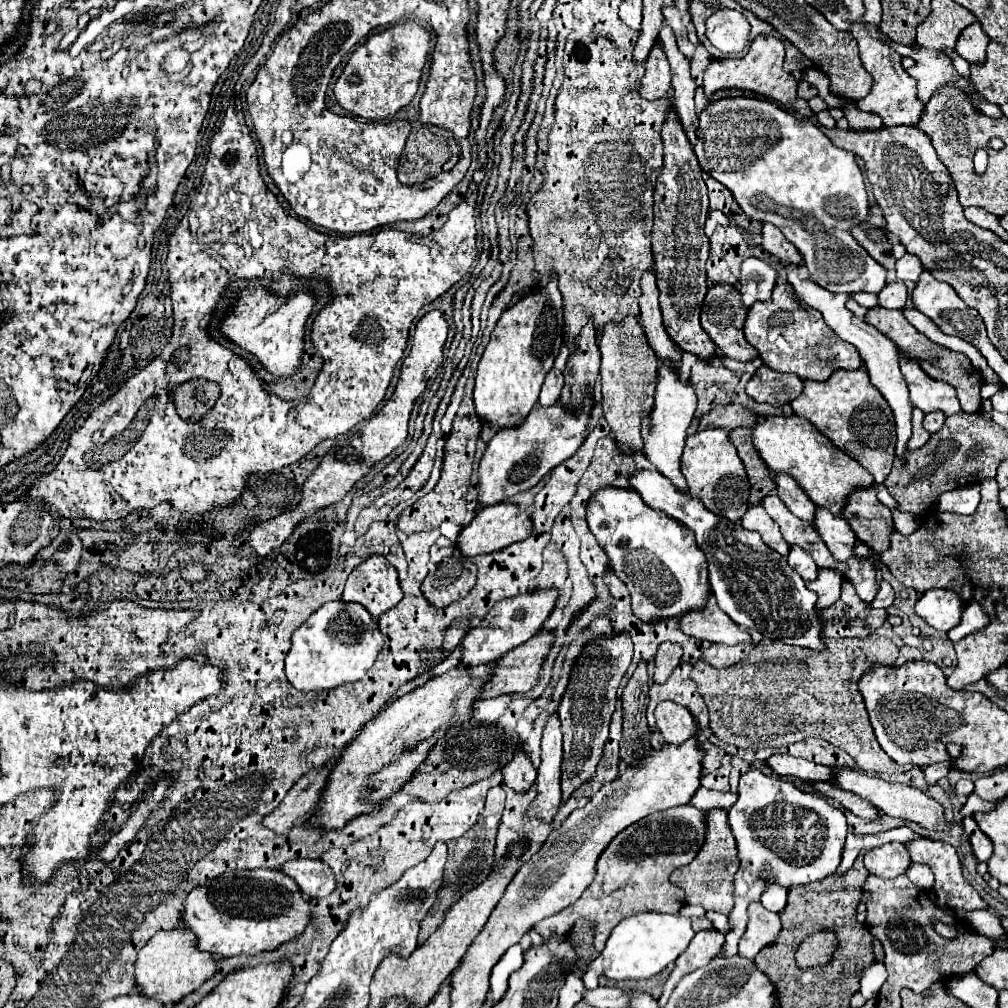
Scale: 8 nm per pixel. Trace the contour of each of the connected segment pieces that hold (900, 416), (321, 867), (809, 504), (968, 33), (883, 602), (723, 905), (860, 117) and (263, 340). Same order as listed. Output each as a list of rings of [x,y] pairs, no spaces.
[[[781,263],[781,267],[785,269],[785,275],[787,275],[787,281],[793,285],[793,289],[797,291],[797,297],[817,309],[825,323],[847,343],[855,345],[865,367],[867,367],[867,373],[869,373],[869,379],[871,383],[881,391],[881,395],[887,399],[889,407],[893,409],[893,415],[895,415],[895,423],[897,423],[897,449],[895,453],[901,457],[905,451],[907,451],[907,439],[911,435],[911,411],[913,411],[913,405],[909,401],[909,391],[905,387],[905,381],[903,381],[903,375],[899,371],[899,361],[897,361],[897,347],[893,341],[889,341],[879,329],[863,323],[861,319],[855,317],[853,311],[849,311],[845,307],[845,301],[847,301],[847,295],[845,293],[831,293],[827,289],[823,289],[821,285],[813,283],[811,279],[799,279],[799,265],[795,263]]]
[[[289,859],[283,863],[281,871],[291,877],[307,897],[325,897],[335,887],[331,867],[319,859]]]
[[[777,475],[775,477],[777,483],[777,495],[781,497],[781,501],[787,505],[787,509],[799,517],[803,523],[813,523],[815,517],[815,505],[813,501],[793,483],[793,479],[789,479],[789,475]]]
[[[971,23],[965,27],[957,39],[955,51],[969,63],[981,63],[985,59],[985,47],[989,43],[989,37],[985,35],[981,23]]]
[[[883,581],[871,605],[873,605],[873,607],[883,607],[883,609],[889,609],[889,607],[891,607],[891,603],[893,603],[893,587],[891,587],[887,581]]]
[[[725,809],[705,811],[705,825],[707,825],[707,837],[701,851],[695,855],[691,863],[675,869],[671,875],[671,881],[685,891],[687,903],[701,905],[707,911],[719,911],[727,915],[733,909],[733,901],[735,901],[733,875],[737,873],[737,867],[739,867],[735,839],[727,825],[727,811]]]
[[[849,99],[849,103],[843,107],[843,113],[845,113],[845,117],[847,117],[847,121],[849,121],[849,125],[851,125],[853,129],[879,129],[879,127],[883,127],[881,117],[877,117],[875,113],[857,109],[855,101],[851,101],[851,99]]]
[[[245,288],[234,299],[231,310],[221,325],[221,331],[227,339],[253,353],[267,367],[267,371],[271,371],[273,375],[289,377],[299,367],[303,353],[303,327],[313,305],[313,295],[305,291],[297,291],[291,299],[281,301],[267,289],[253,289],[253,293],[250,293],[250,288]]]

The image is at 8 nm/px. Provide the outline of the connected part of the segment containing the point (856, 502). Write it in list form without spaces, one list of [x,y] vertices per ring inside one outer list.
[[[875,485],[853,487],[841,507],[841,517],[851,525],[859,541],[871,547],[875,553],[883,553],[889,547],[889,533],[893,531],[893,519],[889,509],[877,499]]]

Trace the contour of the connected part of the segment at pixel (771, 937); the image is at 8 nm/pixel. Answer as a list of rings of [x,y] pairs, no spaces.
[[[759,901],[749,905],[749,923],[747,931],[739,941],[739,953],[747,959],[753,959],[761,947],[773,943],[781,931],[779,913],[765,909]]]

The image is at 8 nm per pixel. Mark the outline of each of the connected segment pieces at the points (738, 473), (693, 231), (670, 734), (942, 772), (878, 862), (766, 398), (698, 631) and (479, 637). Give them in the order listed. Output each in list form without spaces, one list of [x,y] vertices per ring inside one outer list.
[[[705,429],[687,437],[685,451],[681,455],[681,471],[687,479],[689,493],[697,497],[709,511],[729,519],[739,521],[749,507],[749,479],[737,457],[735,447],[727,439],[723,429]]]
[[[673,111],[661,129],[663,139],[663,167],[655,187],[655,223],[653,223],[653,259],[659,287],[659,303],[663,311],[663,323],[669,337],[687,353],[695,353],[701,359],[715,355],[715,345],[699,323],[701,303],[707,291],[705,261],[709,255],[709,239],[703,231],[709,199],[707,187],[701,179],[701,167],[693,153],[693,147]]]
[[[661,701],[655,709],[655,719],[657,719],[657,729],[661,731],[667,743],[677,745],[689,739],[689,735],[697,735],[693,715],[687,711],[687,707],[677,705],[673,701]]]
[[[947,761],[947,763],[937,763],[937,765],[929,765],[929,767],[925,769],[925,781],[927,781],[929,785],[937,783],[941,777],[947,775],[949,769],[951,769],[951,761]]]
[[[887,843],[885,847],[877,847],[865,853],[865,867],[871,875],[881,879],[893,879],[905,873],[911,865],[911,857],[905,845]]]
[[[761,365],[755,375],[749,379],[745,387],[747,395],[757,403],[769,403],[775,407],[783,407],[791,403],[803,391],[803,381],[791,373],[771,371],[767,365]]]
[[[709,595],[707,605],[703,609],[687,611],[685,615],[681,615],[677,619],[677,625],[685,635],[711,643],[735,645],[739,641],[751,641],[751,635],[737,623],[733,623],[729,615],[717,607],[713,595]]]
[[[531,591],[531,593],[521,593],[509,599],[503,599],[493,605],[493,609],[485,615],[485,619],[477,625],[471,627],[463,641],[461,641],[461,665],[465,667],[475,667],[475,665],[485,665],[493,663],[499,659],[505,651],[525,643],[531,639],[543,625],[543,621],[549,617],[553,605],[557,599],[557,591]]]

